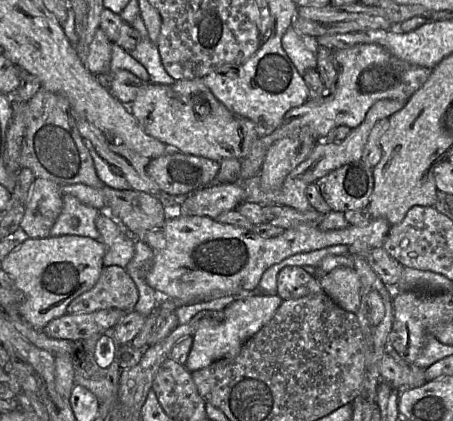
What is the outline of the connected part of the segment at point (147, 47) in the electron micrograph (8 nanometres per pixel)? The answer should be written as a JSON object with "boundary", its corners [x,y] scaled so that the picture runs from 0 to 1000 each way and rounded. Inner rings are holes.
{"boundary":[[[302,38],[287,59],[307,78],[311,90],[300,112],[280,124],[320,159],[329,176],[331,192],[336,197],[366,202],[389,195],[366,171],[347,109],[331,97],[311,38]]]}

